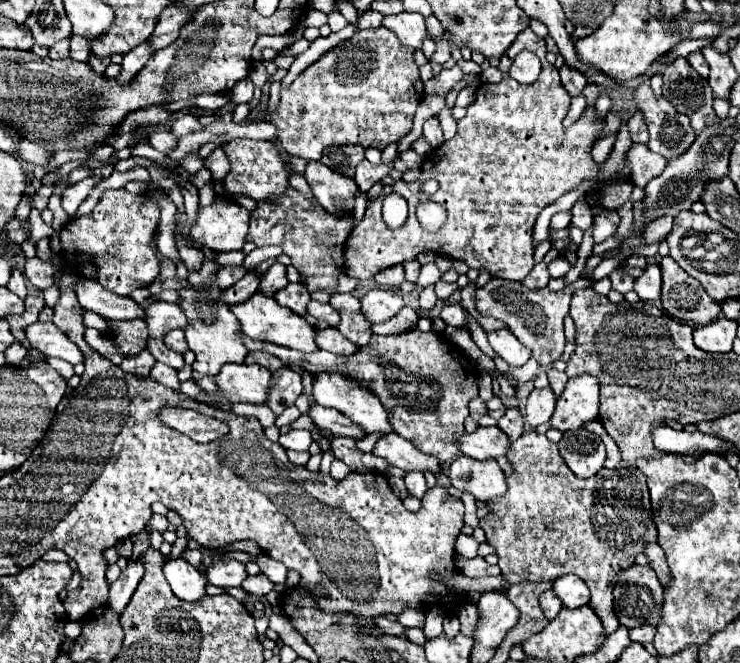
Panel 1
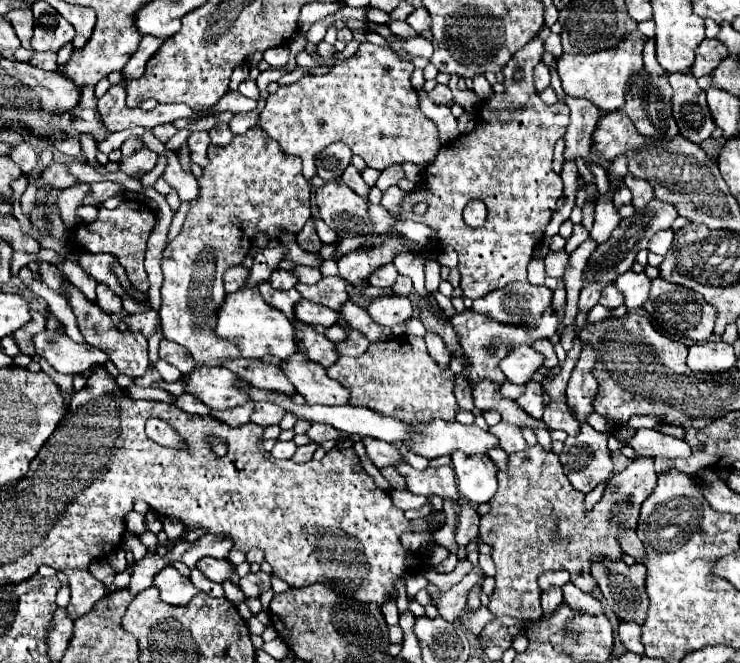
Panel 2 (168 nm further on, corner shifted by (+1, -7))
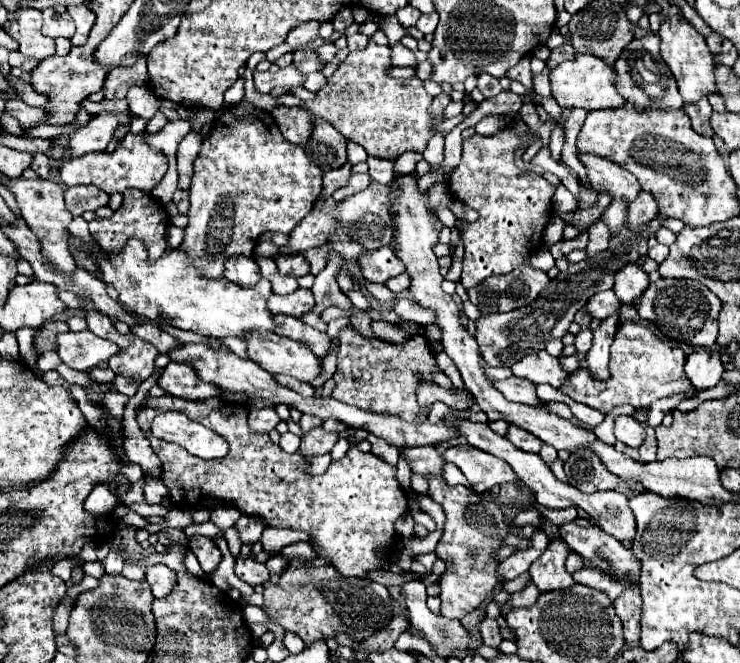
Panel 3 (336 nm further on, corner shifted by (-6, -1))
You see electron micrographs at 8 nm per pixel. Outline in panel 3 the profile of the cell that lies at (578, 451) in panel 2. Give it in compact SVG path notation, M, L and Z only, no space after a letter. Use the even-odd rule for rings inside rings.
M579 449L571 453L571 457L565 461L565 475L567 483L583 493L611 491L619 483L619 477L609 473L589 449Z

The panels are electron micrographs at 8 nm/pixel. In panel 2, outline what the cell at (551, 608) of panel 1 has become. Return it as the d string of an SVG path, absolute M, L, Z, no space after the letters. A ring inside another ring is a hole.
M550 587L548 591L542 591L544 617L550 617L558 605L562 605L562 591L558 587Z

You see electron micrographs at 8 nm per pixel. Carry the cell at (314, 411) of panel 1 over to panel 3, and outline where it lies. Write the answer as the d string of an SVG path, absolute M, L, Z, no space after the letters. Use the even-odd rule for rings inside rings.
M413 447L407 449L407 461L411 471L423 475L441 475L443 473L443 457L435 451L435 447Z

